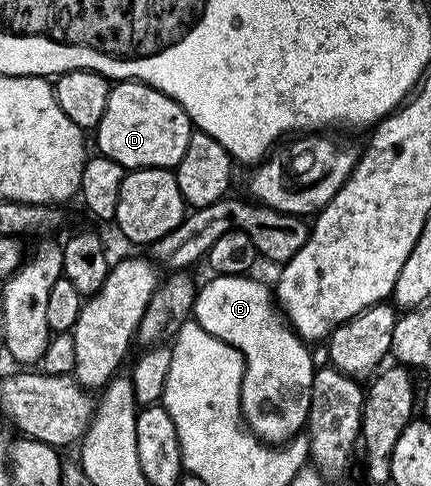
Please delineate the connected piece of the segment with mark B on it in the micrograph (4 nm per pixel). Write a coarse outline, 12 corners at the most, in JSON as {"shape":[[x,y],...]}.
{"shape":[[254,276],[197,287],[193,321],[246,361],[242,416],[303,433],[316,363]]}

